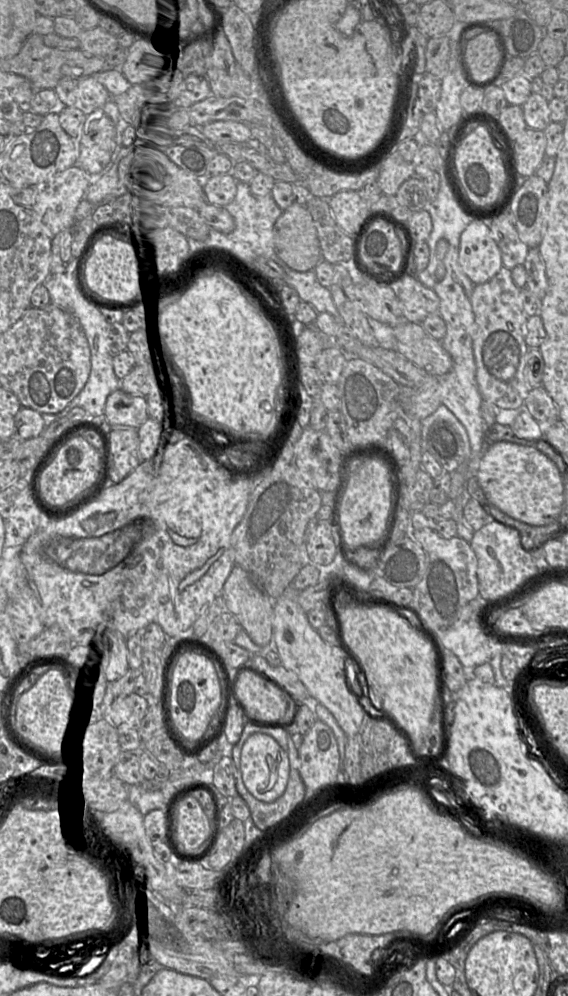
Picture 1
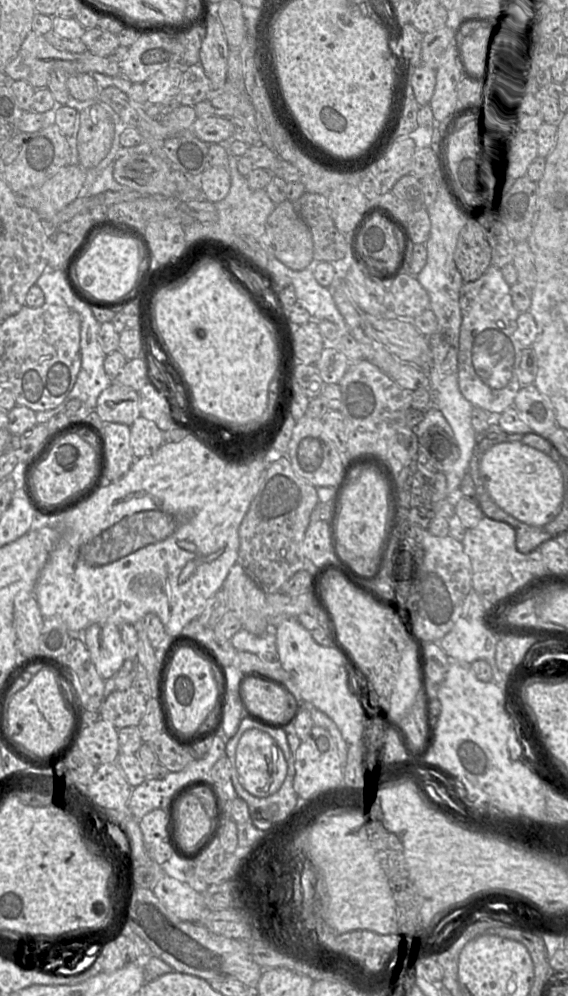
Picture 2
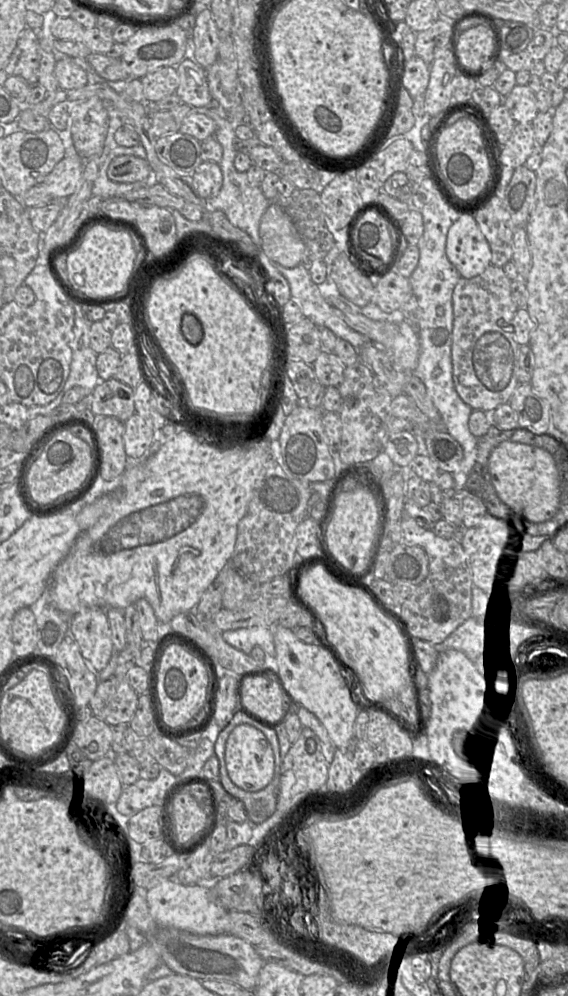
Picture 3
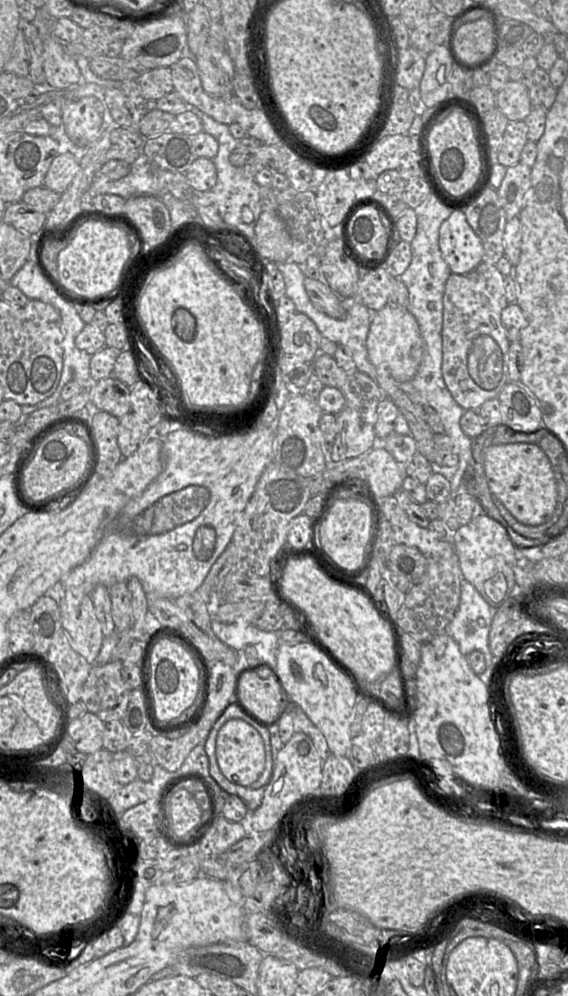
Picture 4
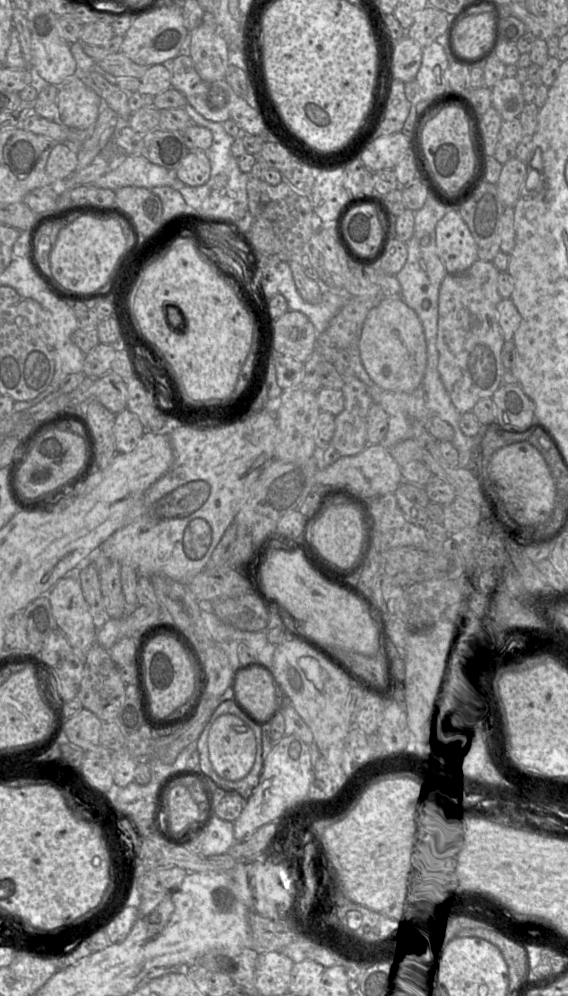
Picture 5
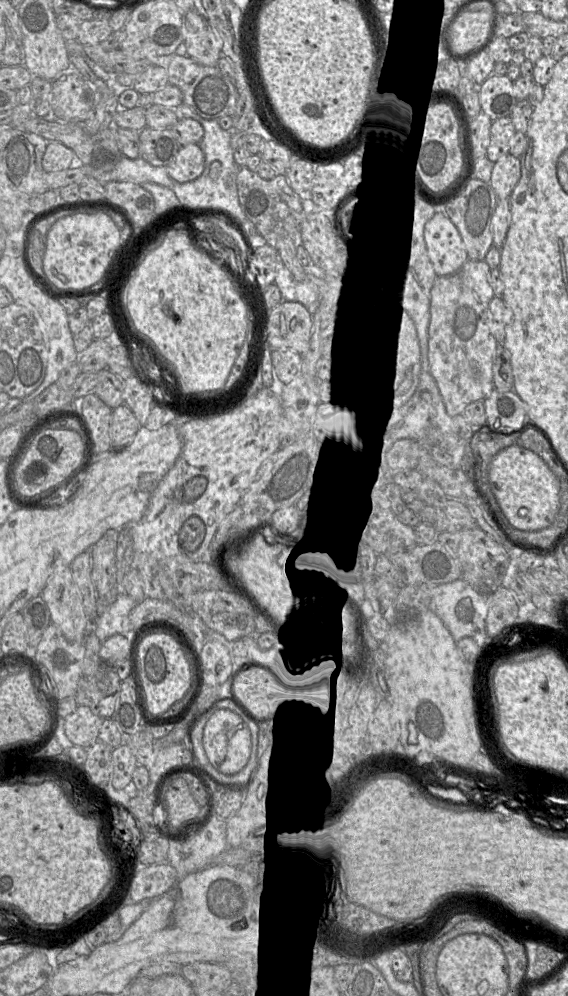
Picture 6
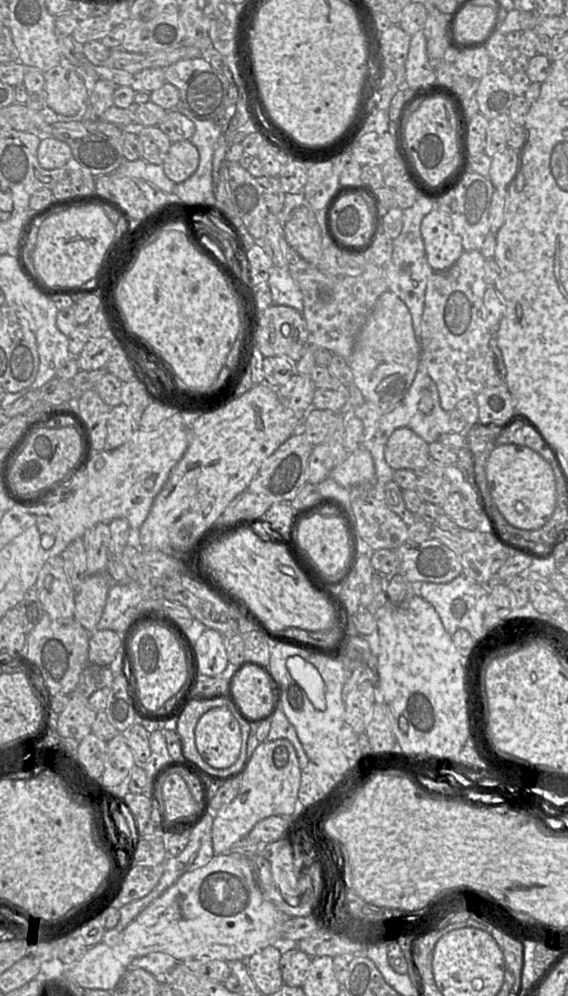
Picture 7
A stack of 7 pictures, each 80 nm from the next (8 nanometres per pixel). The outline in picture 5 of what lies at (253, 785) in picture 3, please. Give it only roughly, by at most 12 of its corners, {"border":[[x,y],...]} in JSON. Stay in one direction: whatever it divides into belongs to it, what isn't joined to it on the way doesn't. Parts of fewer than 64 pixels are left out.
{"border":[[221,715],[208,749],[218,775],[240,781],[257,755],[250,722]]}

